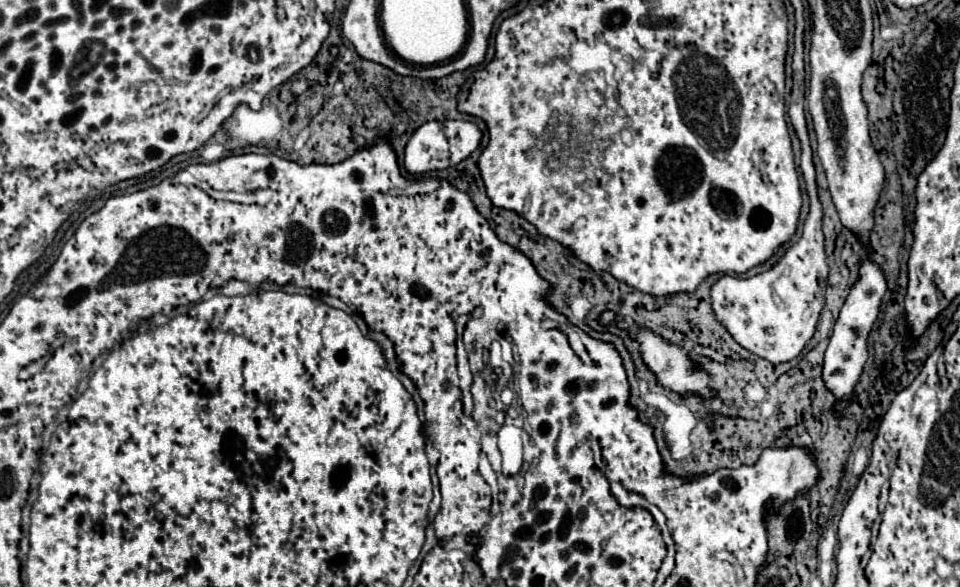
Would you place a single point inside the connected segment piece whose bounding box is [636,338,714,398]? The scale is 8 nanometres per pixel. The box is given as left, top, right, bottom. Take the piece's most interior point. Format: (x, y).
(673, 368)

